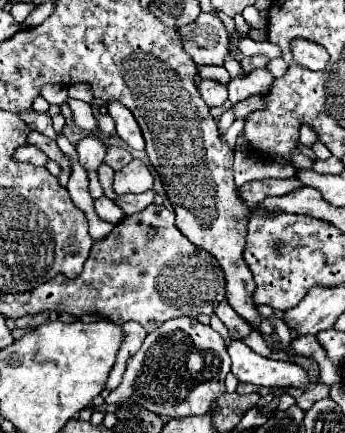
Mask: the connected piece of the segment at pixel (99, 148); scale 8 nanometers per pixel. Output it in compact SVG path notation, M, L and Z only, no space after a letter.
M88 135L86 139L82 139L76 147L78 151L78 161L86 171L96 171L98 165L102 163L104 155L106 155L106 147L92 135Z

